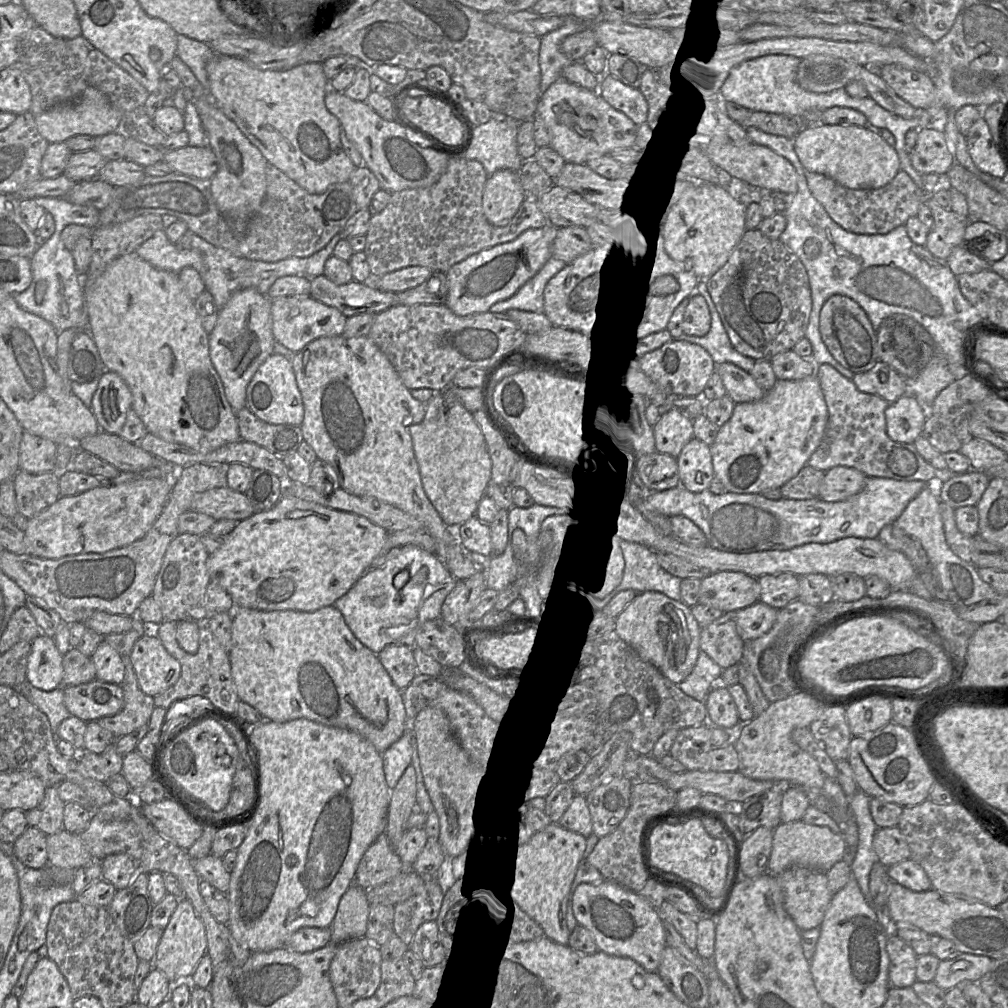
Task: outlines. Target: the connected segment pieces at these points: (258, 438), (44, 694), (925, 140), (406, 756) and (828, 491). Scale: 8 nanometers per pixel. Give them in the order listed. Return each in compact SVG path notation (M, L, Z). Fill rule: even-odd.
M247 407L236 412L236 419L240 439L264 447L280 458L297 451L304 441L300 426L267 423Z
M23 683L17 688L25 698L43 712L50 723L54 734L62 721L71 716L64 704L63 687L58 687L52 691L42 691L29 683Z
M922 128L910 155L913 167L921 174L947 174L956 163L943 131Z
M407 728L400 739L382 753L386 782L392 790L412 764L413 746L417 746L415 733Z
M835 466L825 472L818 498L827 502L847 500L863 489L866 479L867 476L855 468Z

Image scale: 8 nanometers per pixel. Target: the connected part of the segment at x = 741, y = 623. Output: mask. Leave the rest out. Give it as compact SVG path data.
M761 601L735 611L735 623L739 636L744 640L756 639L767 633L775 622L778 609Z

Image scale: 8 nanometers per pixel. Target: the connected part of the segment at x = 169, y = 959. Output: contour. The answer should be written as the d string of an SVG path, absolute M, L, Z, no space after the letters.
M186 898L179 899L179 903L158 944L153 967L163 972L170 982L184 982L192 977L196 966L206 953L205 926L191 902Z

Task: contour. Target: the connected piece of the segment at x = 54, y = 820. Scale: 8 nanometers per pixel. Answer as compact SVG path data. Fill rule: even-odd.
M49 787L42 802L25 813L27 823L47 836L53 835L63 829L64 807L65 802L58 795L58 787Z

